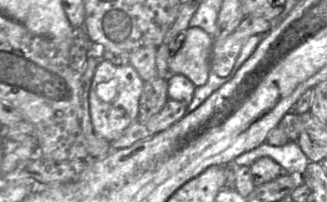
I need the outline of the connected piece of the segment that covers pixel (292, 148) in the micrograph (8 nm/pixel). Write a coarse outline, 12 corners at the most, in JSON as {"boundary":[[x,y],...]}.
{"boundary":[[296,141],[281,146],[262,143],[236,157],[250,166],[263,156],[275,160],[283,173],[302,174],[309,159]]}

